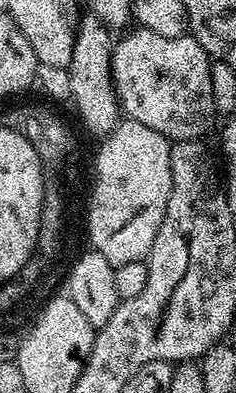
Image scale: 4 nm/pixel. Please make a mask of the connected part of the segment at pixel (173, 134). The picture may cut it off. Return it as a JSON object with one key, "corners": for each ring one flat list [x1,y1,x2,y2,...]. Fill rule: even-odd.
{"corners":[[135,26,114,41,111,54,111,77,122,115,129,120,157,130,166,140,197,140,215,124,213,82,209,78,212,57,194,36,161,38,153,30]]}

